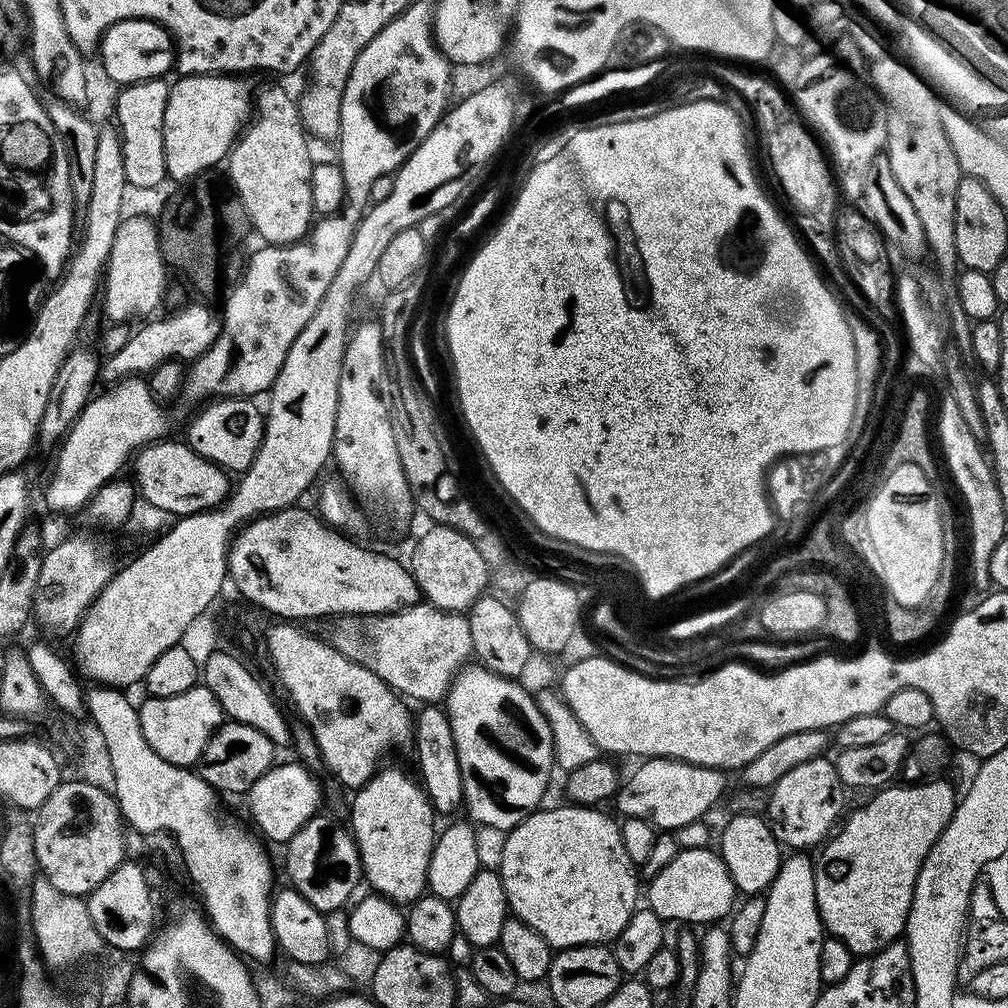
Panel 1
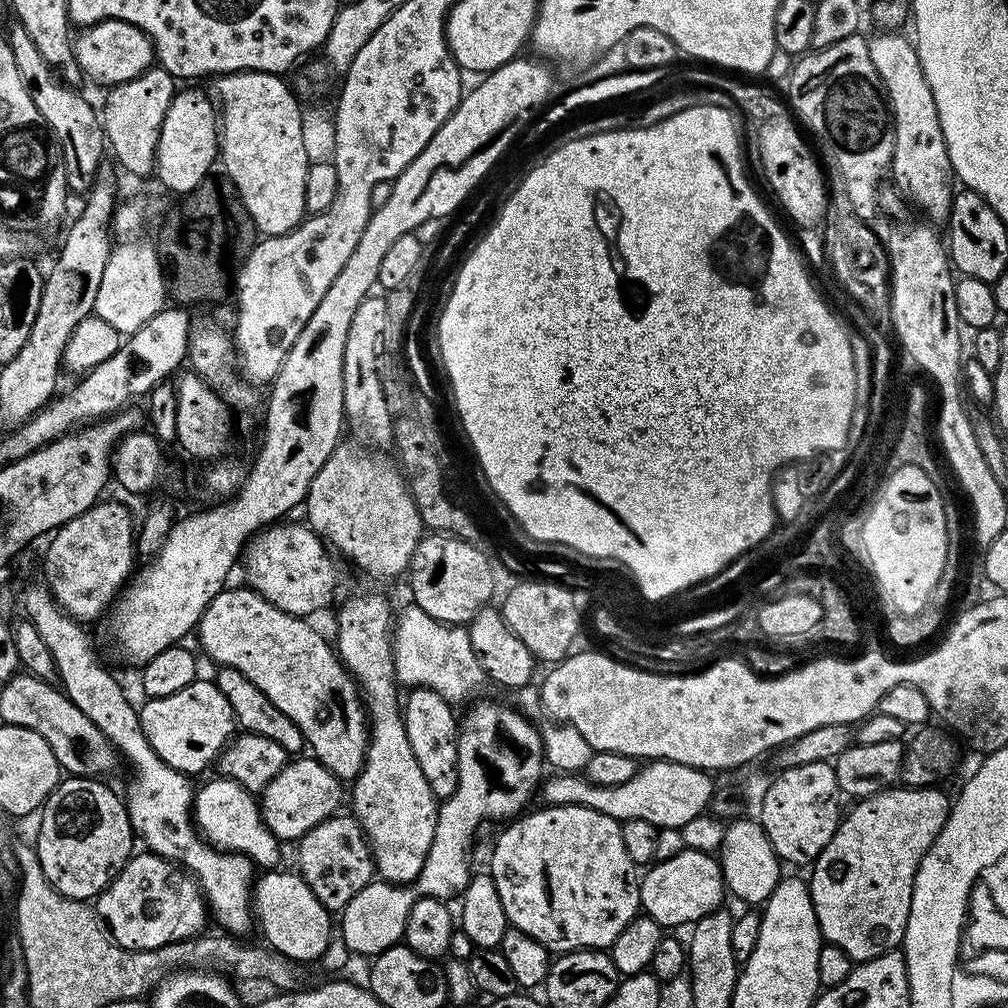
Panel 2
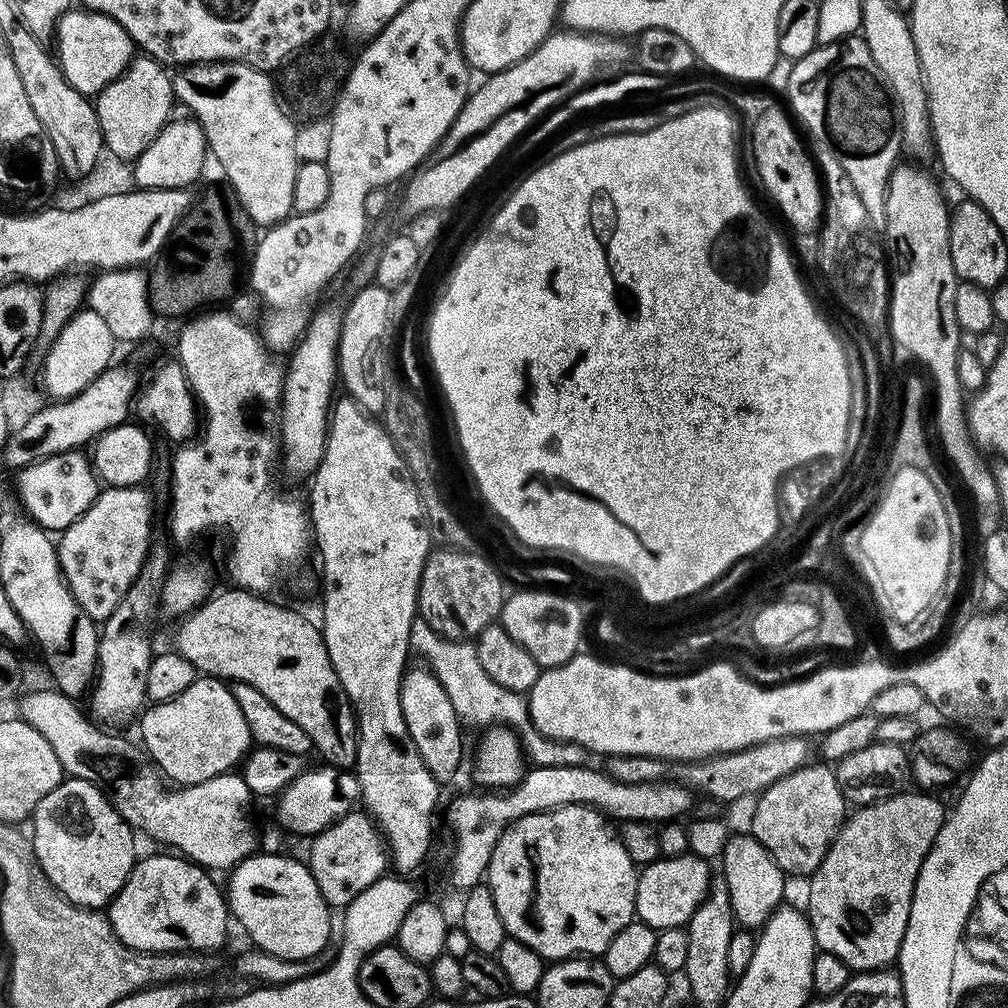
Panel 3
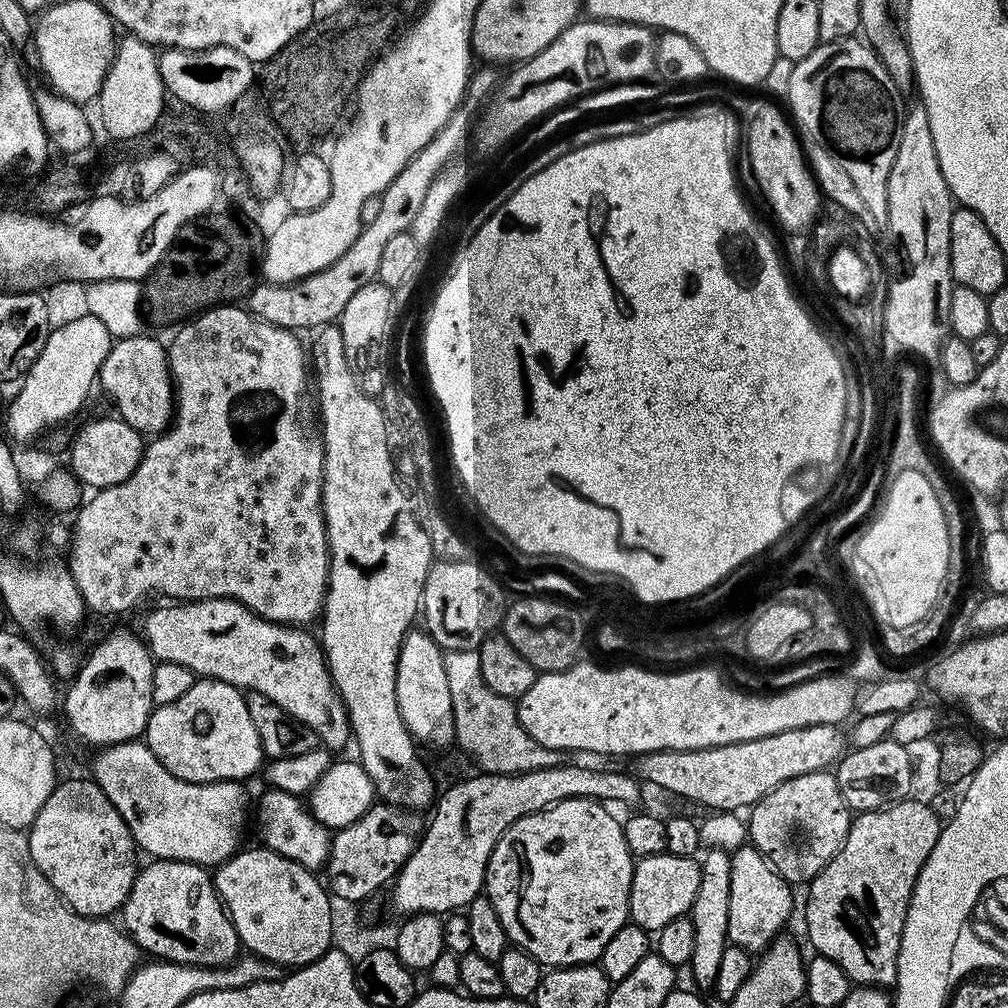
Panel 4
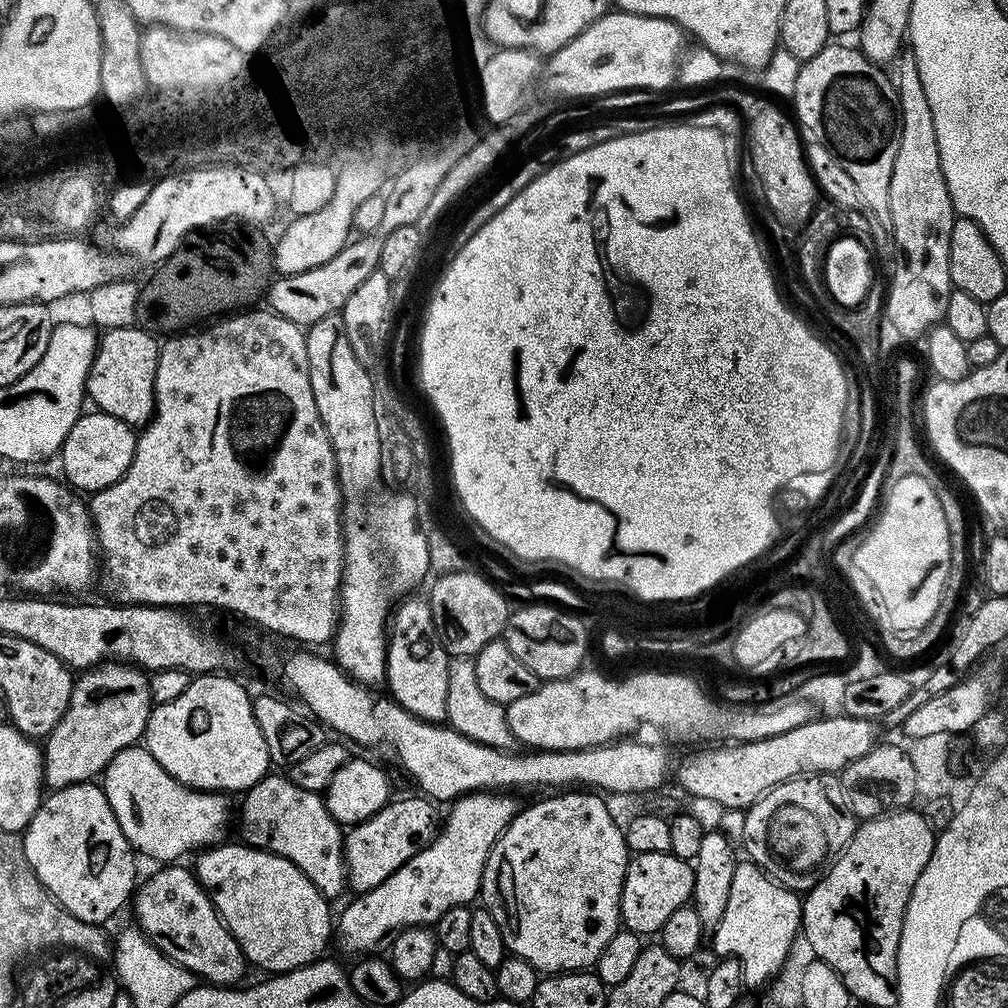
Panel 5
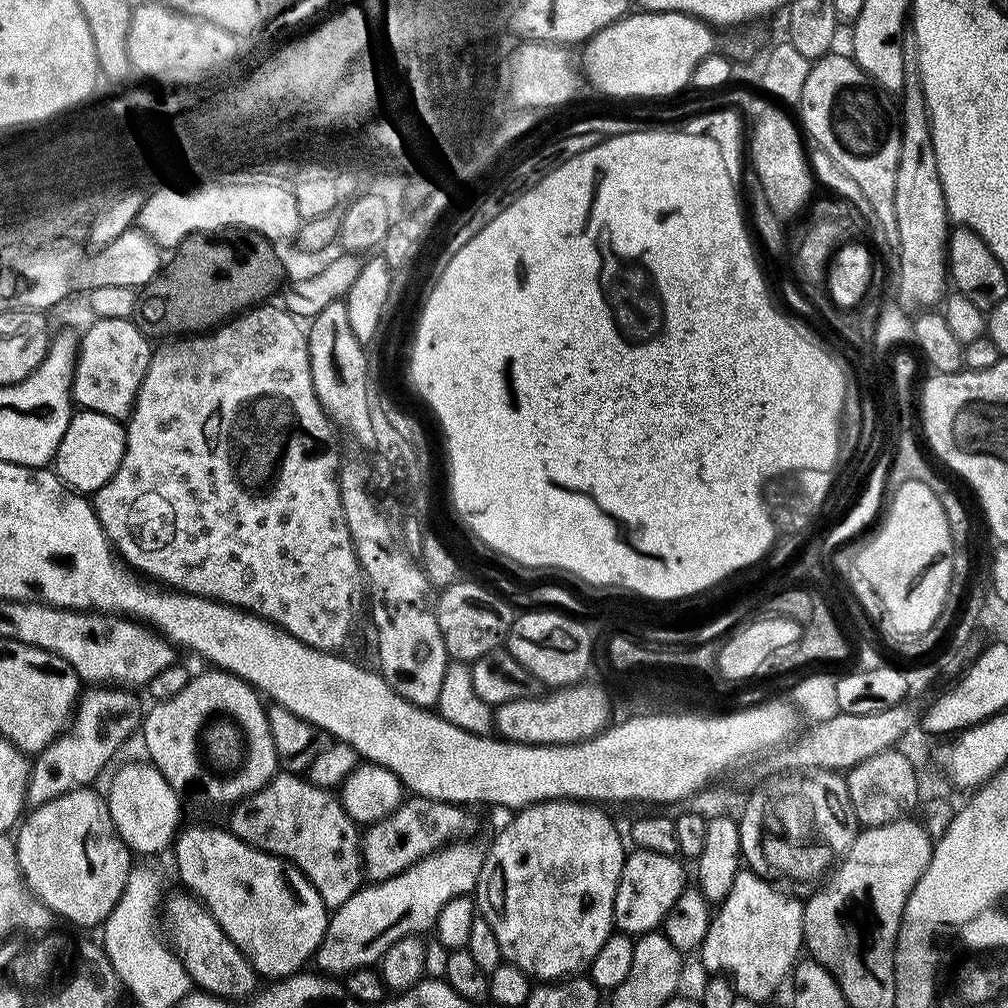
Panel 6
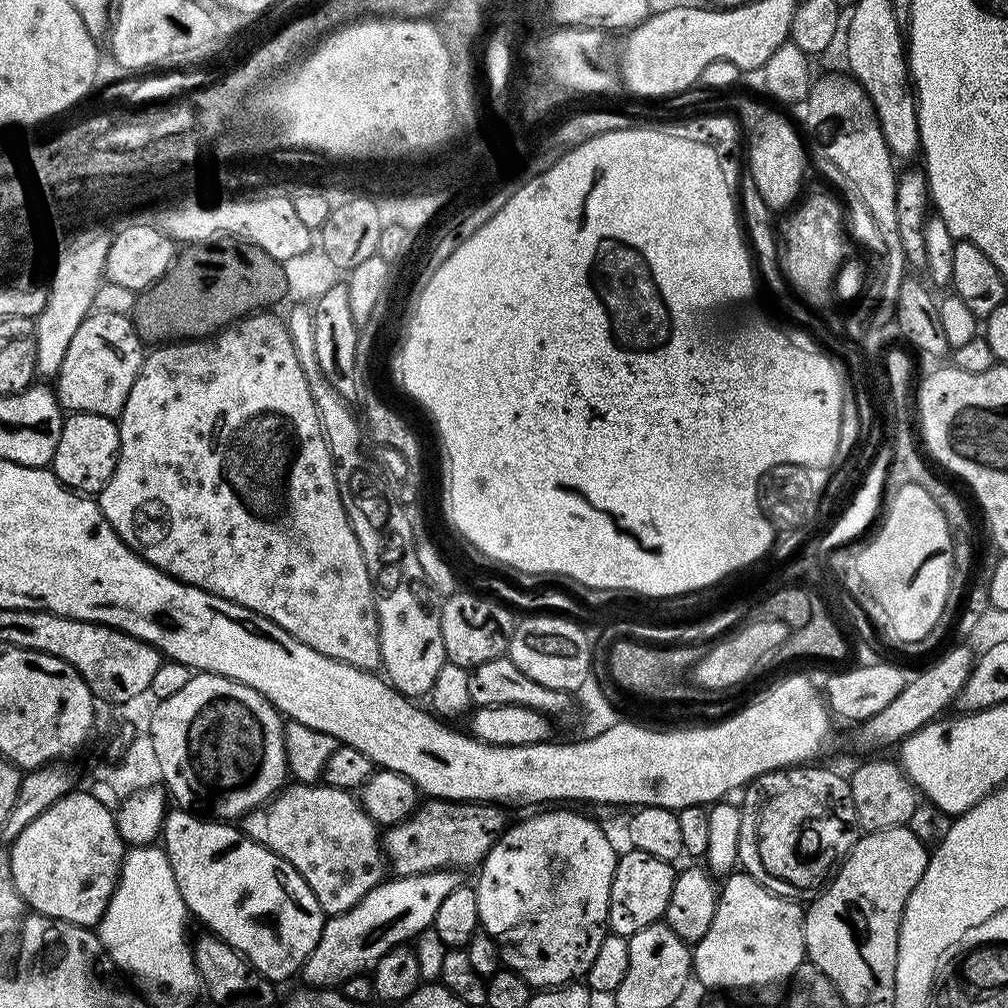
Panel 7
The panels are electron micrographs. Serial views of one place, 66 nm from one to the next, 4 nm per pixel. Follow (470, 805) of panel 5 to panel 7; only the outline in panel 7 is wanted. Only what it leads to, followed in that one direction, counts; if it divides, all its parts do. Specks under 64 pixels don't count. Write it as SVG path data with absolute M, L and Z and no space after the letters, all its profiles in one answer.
M444 869L381 881L350 910L325 921L318 946L301 968L303 983L315 988L336 988L350 977L371 971L382 954L415 939L431 927L443 899L452 890L461 887L460 876L461 873L455 869Z

